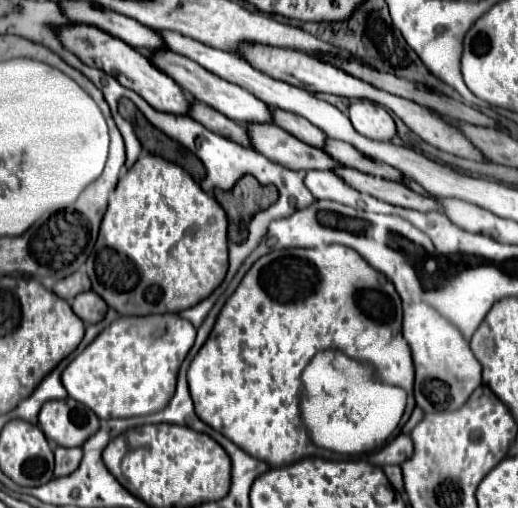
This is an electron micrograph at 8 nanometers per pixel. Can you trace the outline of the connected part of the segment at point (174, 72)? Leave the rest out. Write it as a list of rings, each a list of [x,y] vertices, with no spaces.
[[[159,50],[159,54],[147,54],[151,58],[151,62],[155,62],[155,66],[159,66],[159,70],[163,70],[169,78],[175,78],[175,82],[179,82],[179,88],[187,90],[187,94],[191,94],[191,98],[207,104],[207,106],[215,106],[215,110],[219,110],[221,114],[227,114],[227,118],[235,118],[235,122],[271,122],[271,112],[269,106],[255,98],[253,94],[249,94],[247,90],[239,88],[237,84],[231,84],[215,74],[211,74],[209,70],[201,68],[199,64],[195,64],[193,60],[179,56],[171,50]]]

